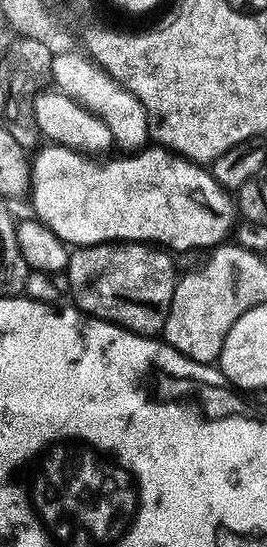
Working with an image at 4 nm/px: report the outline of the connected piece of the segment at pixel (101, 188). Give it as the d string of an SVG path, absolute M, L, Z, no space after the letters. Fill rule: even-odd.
M48 144L40 155L31 159L32 163L32 184L30 187L30 199L32 198L32 206L35 217L45 222L53 232L55 232L61 240L66 244L79 248L82 246L97 246L100 242L142 242L145 244L155 244L160 248L167 248L169 251L176 250L196 250L199 246L208 246L207 248L215 248L225 241L224 238L233 233L234 221L232 222L232 214L234 216L234 202L230 197L229 191L218 185L212 178L211 173L203 165L195 162L189 162L188 159L180 157L179 154L171 153L163 148L144 148L133 156L117 156L113 162L106 162L99 166L99 161L91 160L89 157L75 150L68 150L64 146Z

